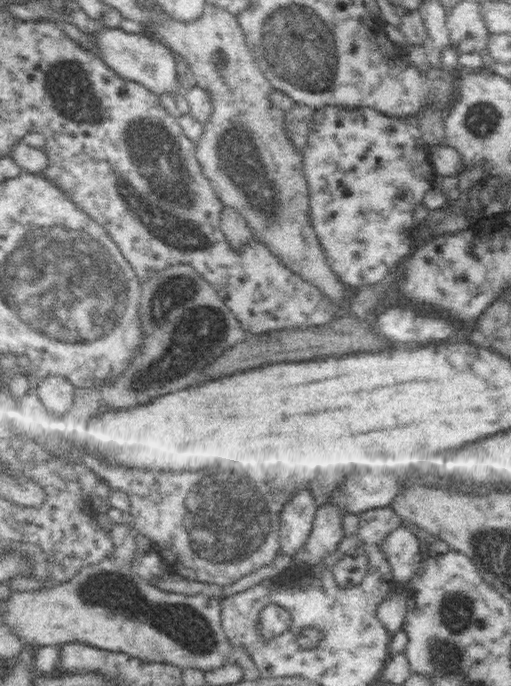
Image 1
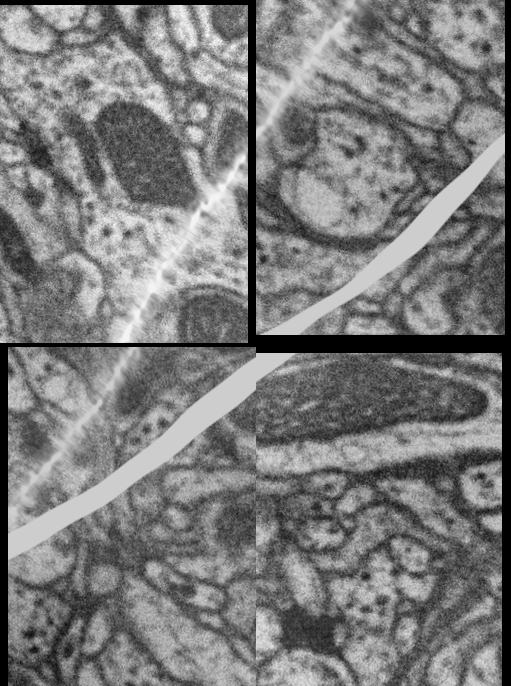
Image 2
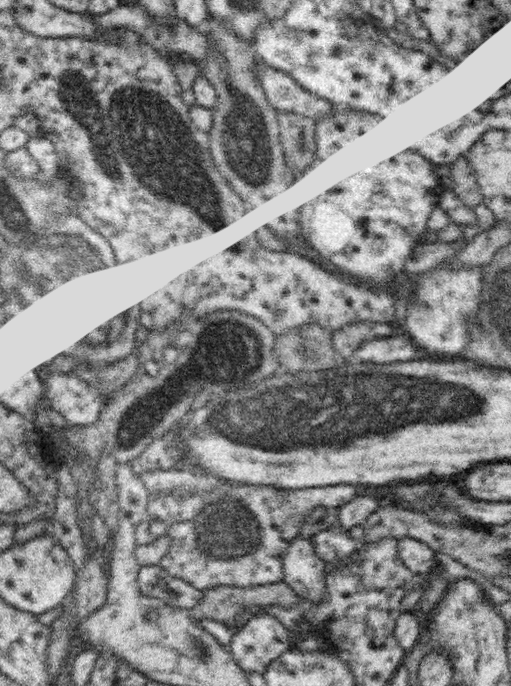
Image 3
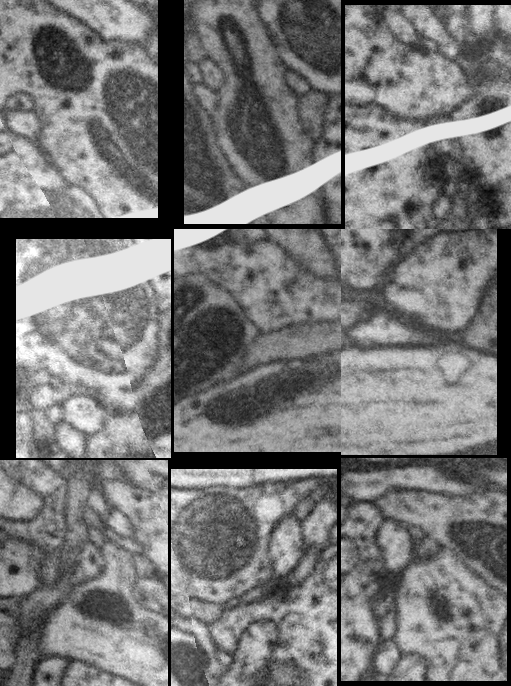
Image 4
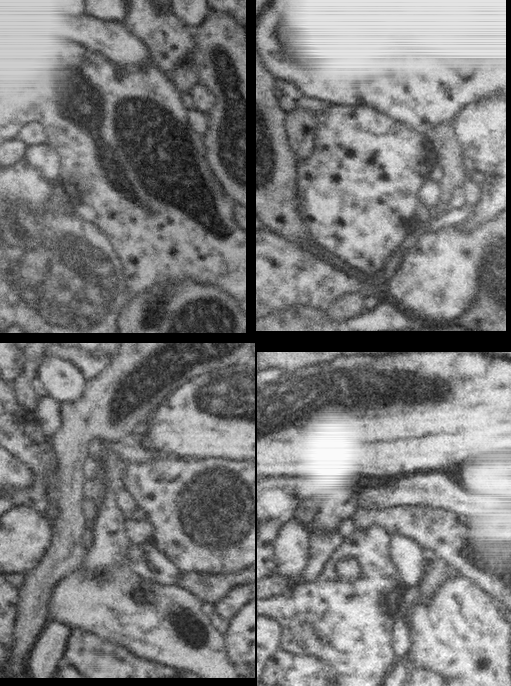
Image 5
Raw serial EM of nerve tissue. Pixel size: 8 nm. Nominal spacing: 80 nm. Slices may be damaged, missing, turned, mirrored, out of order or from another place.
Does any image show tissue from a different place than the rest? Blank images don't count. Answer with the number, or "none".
none

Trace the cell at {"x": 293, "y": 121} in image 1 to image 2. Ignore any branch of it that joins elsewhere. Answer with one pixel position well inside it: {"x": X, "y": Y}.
{"x": 293, "y": 134}

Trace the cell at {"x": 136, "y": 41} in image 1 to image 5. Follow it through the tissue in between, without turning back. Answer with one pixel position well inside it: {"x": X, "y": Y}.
{"x": 109, "y": 38}

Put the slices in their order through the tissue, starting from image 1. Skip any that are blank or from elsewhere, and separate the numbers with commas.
1, 4, 5, 3, 2

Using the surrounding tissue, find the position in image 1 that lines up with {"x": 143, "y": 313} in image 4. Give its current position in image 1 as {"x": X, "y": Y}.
{"x": 119, "y": 297}

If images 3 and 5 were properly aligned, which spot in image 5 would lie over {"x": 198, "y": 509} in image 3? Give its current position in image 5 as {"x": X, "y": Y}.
{"x": 189, "y": 489}

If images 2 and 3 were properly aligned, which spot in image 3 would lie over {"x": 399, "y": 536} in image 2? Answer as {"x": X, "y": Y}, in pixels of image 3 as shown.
{"x": 404, "y": 535}

